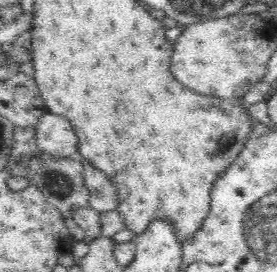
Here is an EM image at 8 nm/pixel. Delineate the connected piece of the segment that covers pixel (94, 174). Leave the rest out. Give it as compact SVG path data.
M81 157L79 159L84 163L84 170L86 170L84 179L88 188L88 205L100 213L116 210L116 186L102 171L84 162Z

